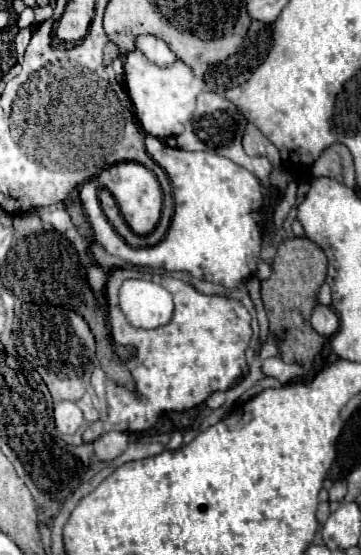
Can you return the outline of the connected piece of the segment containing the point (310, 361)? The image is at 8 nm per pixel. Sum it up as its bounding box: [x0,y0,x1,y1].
[260,237,326,369]

